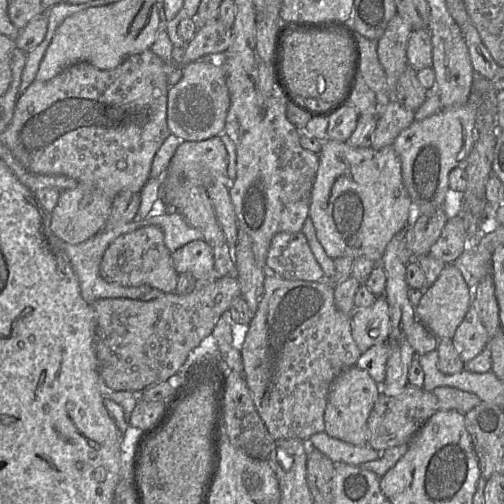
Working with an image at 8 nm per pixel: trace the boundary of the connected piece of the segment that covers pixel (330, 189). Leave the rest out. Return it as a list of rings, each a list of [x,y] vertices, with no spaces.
[[[320,140],[319,164],[311,192],[309,216],[326,254],[339,257],[367,257],[380,263],[392,237],[412,223],[415,215],[410,196],[403,184],[401,161],[393,145],[381,149],[353,147],[346,141]]]

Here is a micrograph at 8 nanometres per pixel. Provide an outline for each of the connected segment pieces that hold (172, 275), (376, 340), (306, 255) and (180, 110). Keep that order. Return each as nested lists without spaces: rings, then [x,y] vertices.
[[[149,225],[117,237],[105,250],[100,262],[100,275],[109,283],[123,286],[149,285],[163,293],[175,293],[178,273],[171,262],[171,252],[164,243],[162,230]]]
[[[385,295],[377,296],[370,307],[356,307],[352,315],[352,336],[361,353],[387,342],[391,332],[389,303]]]
[[[302,231],[277,233],[271,240],[263,269],[287,280],[325,280],[324,272]]]
[[[219,60],[194,61],[182,67],[181,79],[169,88],[167,125],[171,133],[183,140],[206,140],[224,132],[229,106],[229,91]]]

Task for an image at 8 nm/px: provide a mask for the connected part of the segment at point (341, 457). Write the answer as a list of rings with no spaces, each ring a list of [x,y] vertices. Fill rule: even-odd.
[[[324,431],[313,434],[307,443],[326,455],[335,465],[339,463],[361,465],[378,459],[382,452],[373,449],[368,444],[353,445],[333,438]]]

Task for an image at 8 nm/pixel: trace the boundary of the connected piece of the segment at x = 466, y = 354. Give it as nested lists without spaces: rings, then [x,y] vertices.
[[[473,300],[453,337],[454,345],[462,361],[467,363],[485,350],[490,340]]]

